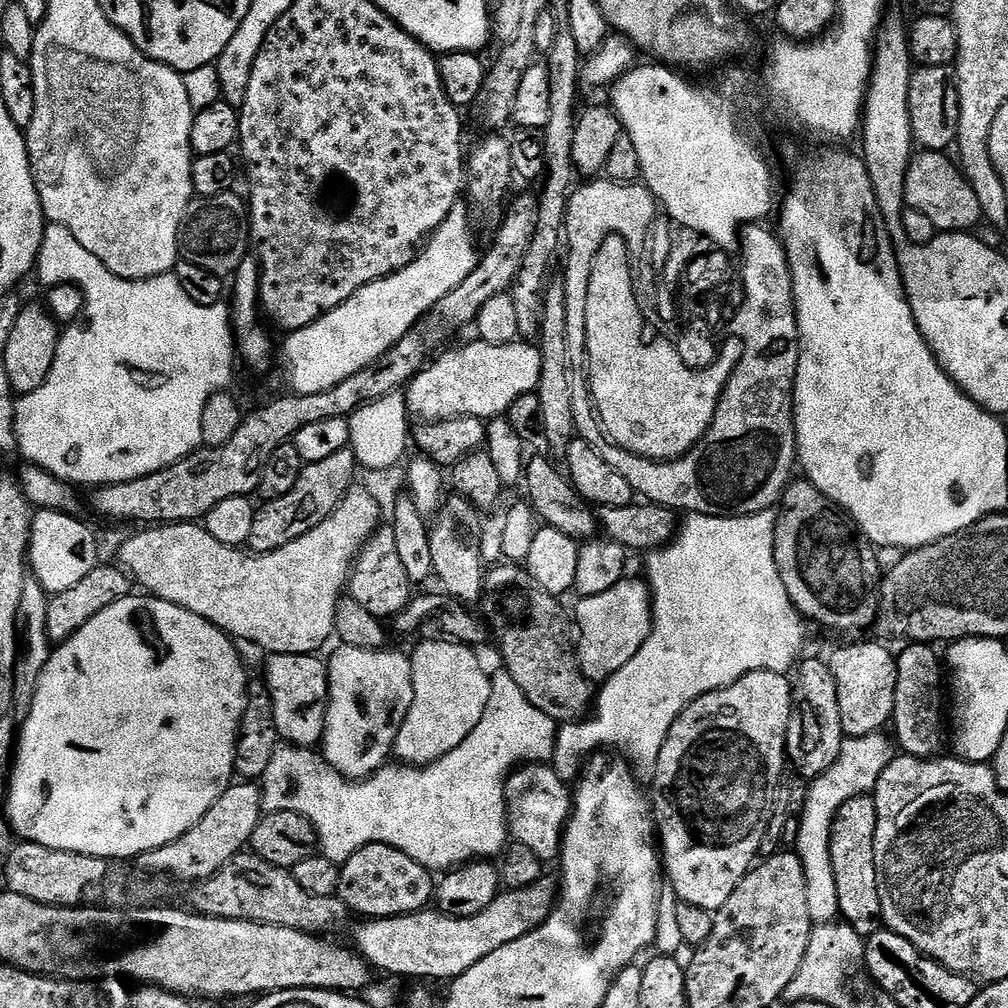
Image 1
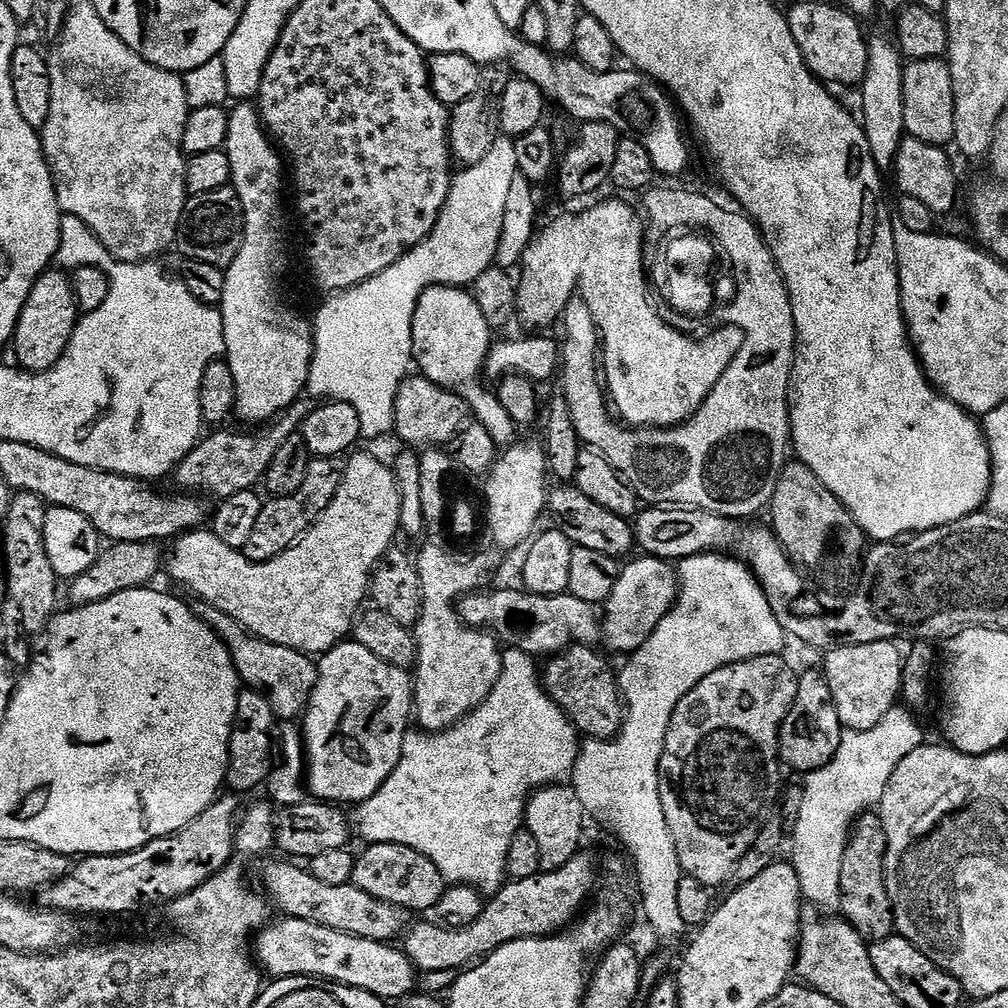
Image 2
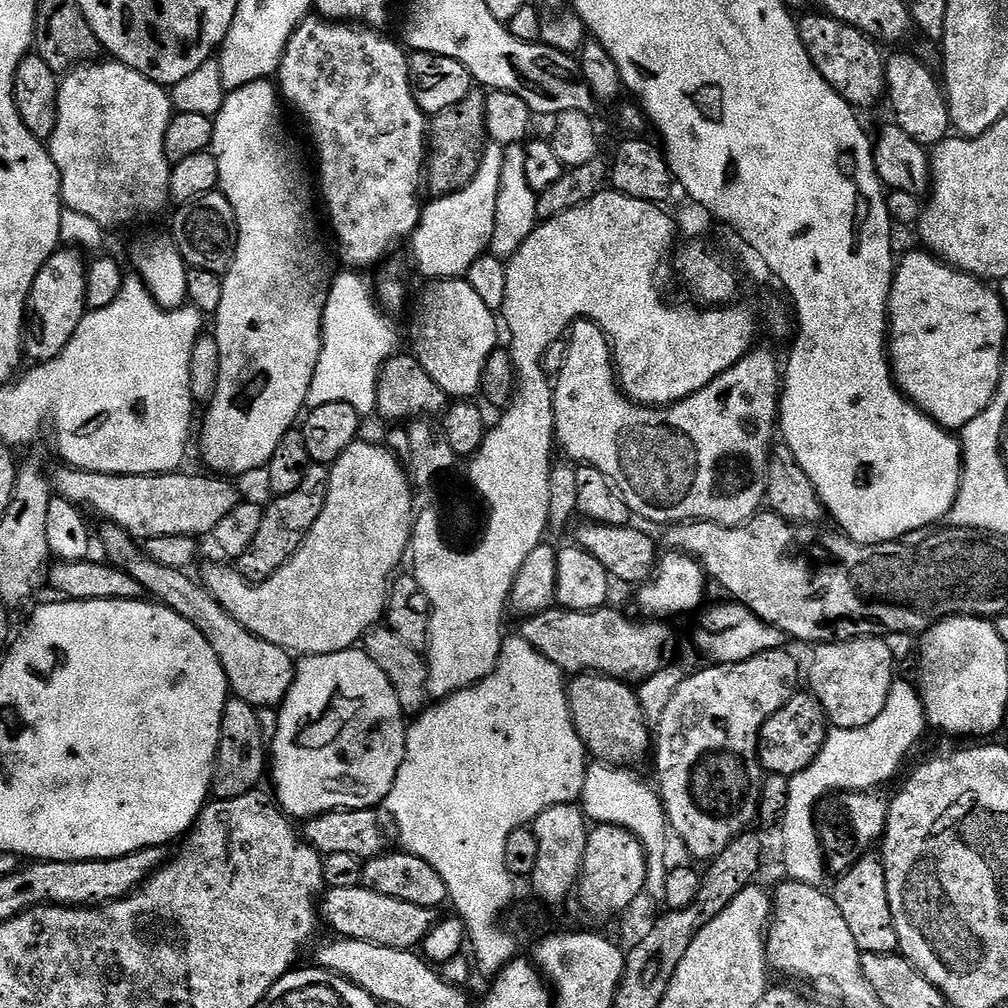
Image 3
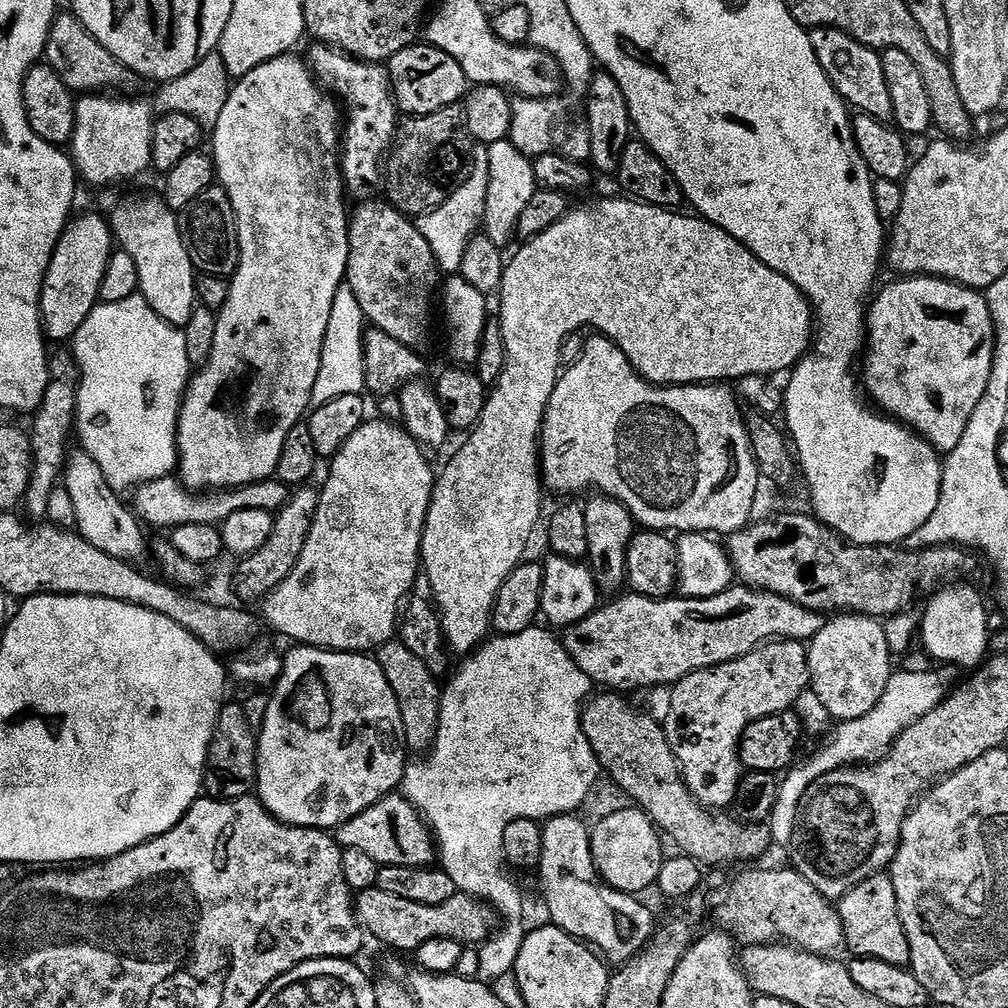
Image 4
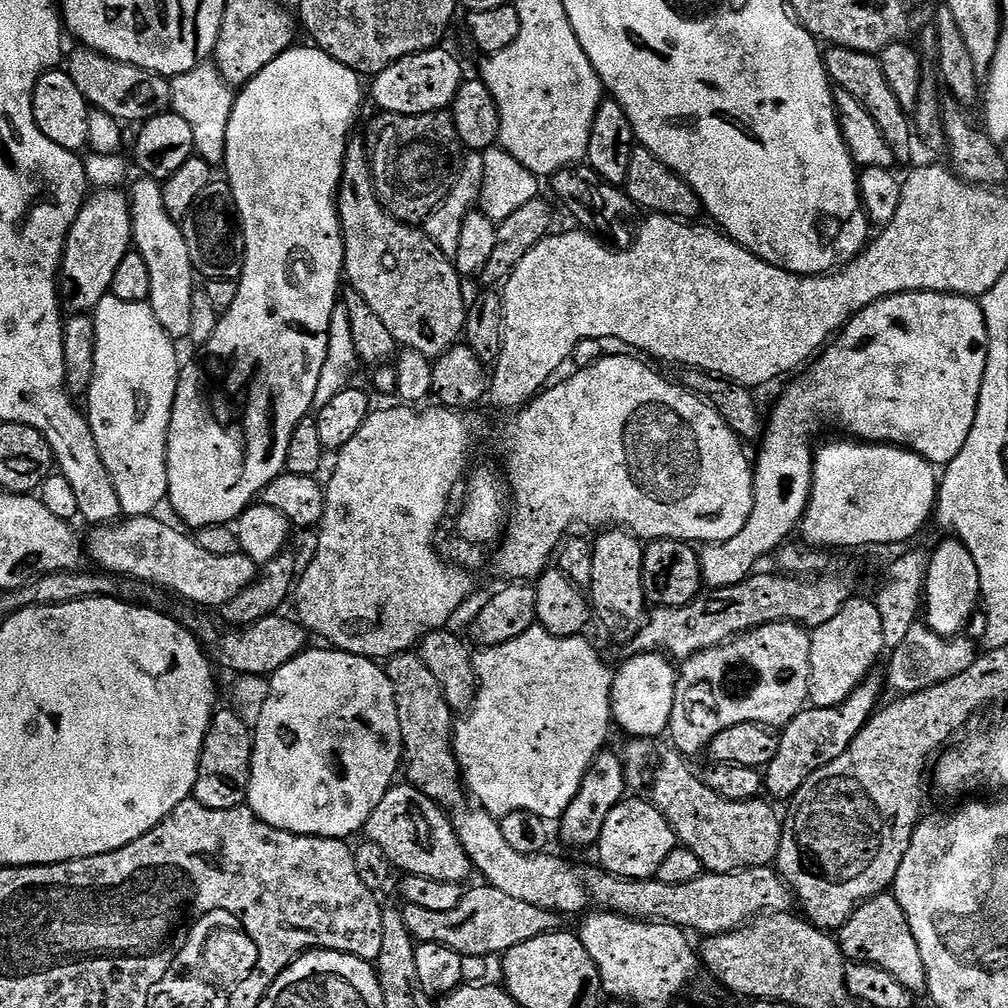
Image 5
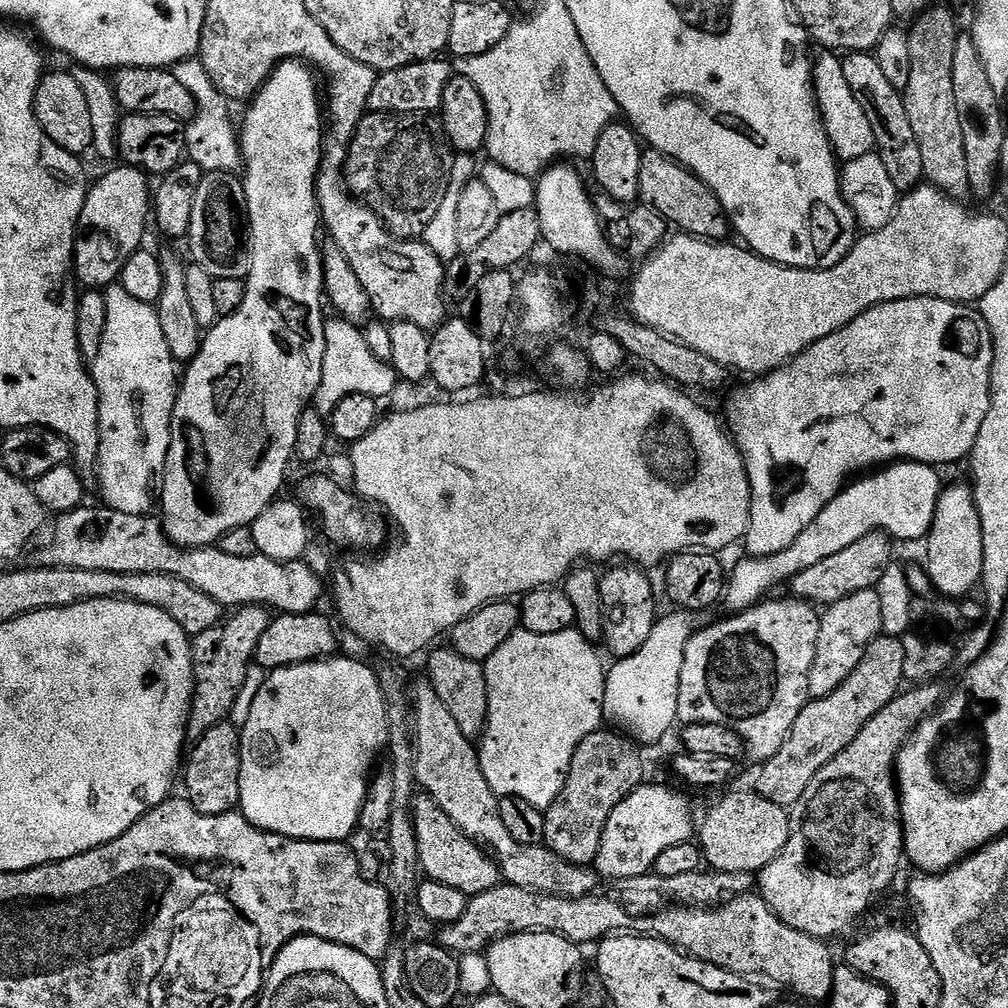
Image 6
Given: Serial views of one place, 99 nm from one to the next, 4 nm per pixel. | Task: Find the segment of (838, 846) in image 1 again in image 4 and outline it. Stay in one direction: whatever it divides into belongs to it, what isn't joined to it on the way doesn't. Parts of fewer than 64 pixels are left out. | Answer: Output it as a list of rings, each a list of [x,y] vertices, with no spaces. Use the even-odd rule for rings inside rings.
[[[887,871],[866,878],[866,882],[858,882],[850,894],[840,899],[838,911],[844,927],[844,942],[853,957],[878,958],[878,962],[890,962],[890,966],[899,968],[911,965],[910,942],[902,926],[898,894],[894,894],[894,882]]]

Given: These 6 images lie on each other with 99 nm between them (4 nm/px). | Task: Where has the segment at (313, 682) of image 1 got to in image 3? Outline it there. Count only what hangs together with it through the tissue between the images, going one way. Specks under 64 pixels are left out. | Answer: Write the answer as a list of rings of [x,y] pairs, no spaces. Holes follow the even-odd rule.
[[[105,523],[104,529],[101,530],[100,536],[98,532],[98,544],[104,547],[107,563],[115,564],[126,574],[130,574],[130,578],[134,578],[134,582],[138,582],[138,586],[142,586],[145,593],[153,601],[159,602],[173,608],[178,614],[182,614],[182,618],[186,618],[186,622],[190,622],[199,632],[206,638],[206,642],[210,642],[210,646],[214,650],[214,654],[218,654],[218,662],[222,662],[222,670],[226,670],[226,678],[228,679],[228,687],[231,695],[235,699],[242,702],[250,702],[257,710],[265,710],[264,708],[275,709],[283,704],[286,694],[290,690],[290,686],[296,677],[296,664],[294,663],[293,653],[286,651],[284,648],[274,646],[274,642],[266,642],[261,636],[256,636],[250,630],[246,630],[237,622],[228,611],[218,603],[218,601],[209,594],[203,583],[194,581],[188,577],[187,571],[179,572],[178,570],[170,570],[170,566],[162,566],[158,562],[154,562],[146,555],[137,541],[132,539],[132,535],[126,530],[122,530],[117,524]]]

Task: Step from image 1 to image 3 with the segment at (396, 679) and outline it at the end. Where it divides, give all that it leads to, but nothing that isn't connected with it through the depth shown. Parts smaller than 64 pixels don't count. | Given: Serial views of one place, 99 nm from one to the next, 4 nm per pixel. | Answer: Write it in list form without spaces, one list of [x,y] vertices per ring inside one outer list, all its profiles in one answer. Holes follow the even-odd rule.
[[[355,647],[334,654],[303,657],[296,664],[294,682],[290,686],[283,704],[279,705],[276,714],[276,733],[273,736],[271,733],[270,736],[270,780],[272,776],[272,784],[276,787],[276,792],[274,791],[275,803],[289,817],[304,822],[313,816],[321,816],[327,812],[337,812],[347,808],[350,810],[358,810],[359,808],[375,809],[376,804],[383,805],[387,801],[390,790],[394,786],[394,778],[398,778],[398,770],[402,766],[402,758],[406,750],[406,738],[408,737],[406,714],[398,702],[398,694],[394,690],[390,678],[384,673],[382,666],[378,666],[378,662],[374,662],[374,658],[370,658],[367,652]]]

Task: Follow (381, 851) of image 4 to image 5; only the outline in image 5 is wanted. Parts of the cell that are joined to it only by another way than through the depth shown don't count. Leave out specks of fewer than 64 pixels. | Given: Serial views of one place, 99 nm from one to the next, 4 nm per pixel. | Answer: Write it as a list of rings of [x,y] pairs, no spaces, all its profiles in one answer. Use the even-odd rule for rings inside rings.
[[[407,782],[397,783],[386,798],[374,806],[374,814],[370,814],[362,832],[368,835],[365,836],[367,843],[383,850],[393,869],[400,871],[401,868],[401,873],[458,885],[463,885],[464,879],[473,875],[473,866],[462,850],[462,842],[449,813]]]

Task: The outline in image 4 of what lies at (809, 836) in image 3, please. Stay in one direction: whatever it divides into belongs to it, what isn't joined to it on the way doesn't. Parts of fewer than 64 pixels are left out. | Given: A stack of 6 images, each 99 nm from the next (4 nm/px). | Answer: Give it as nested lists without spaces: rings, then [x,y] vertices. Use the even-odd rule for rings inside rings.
[[[936,670],[924,673],[893,671],[890,682],[886,682],[886,690],[882,690],[882,698],[878,698],[878,706],[874,706],[874,710],[870,710],[870,714],[862,714],[862,718],[837,723],[836,729],[832,732],[832,741],[822,745],[805,764],[797,763],[779,781],[779,792],[770,817],[773,841],[791,841],[792,835],[796,833],[796,814],[800,803],[806,790],[815,780],[839,768],[864,766],[875,761],[881,753],[891,748],[893,742],[911,724],[918,722],[918,718],[922,718],[930,710],[937,708],[953,691],[953,688],[954,684],[951,684],[942,673],[936,672]]]

